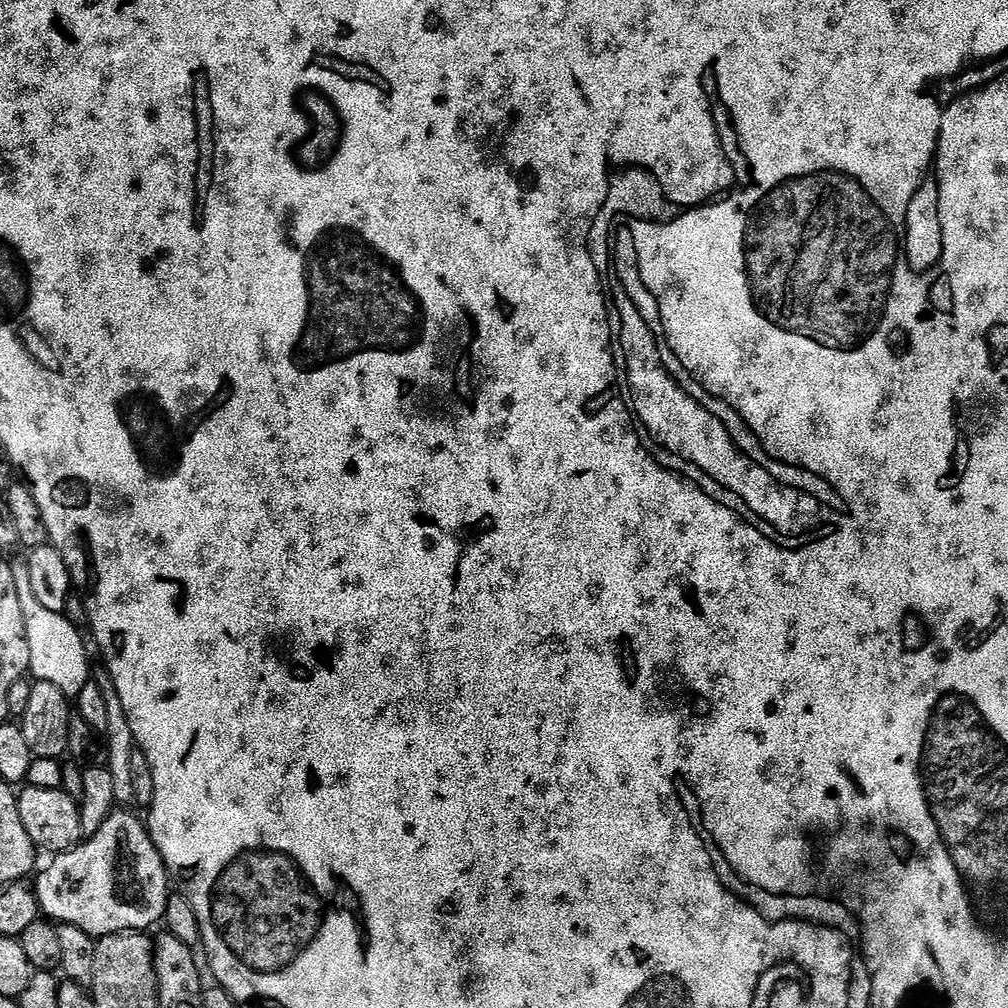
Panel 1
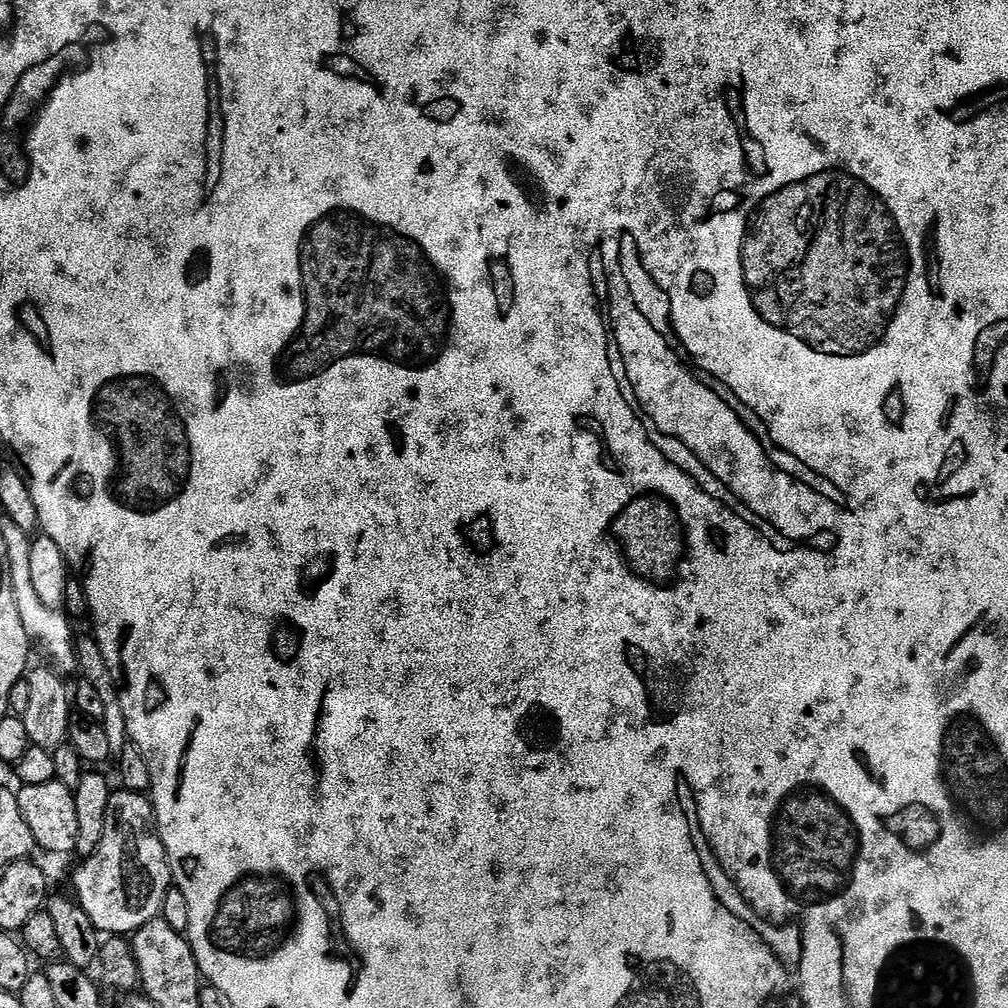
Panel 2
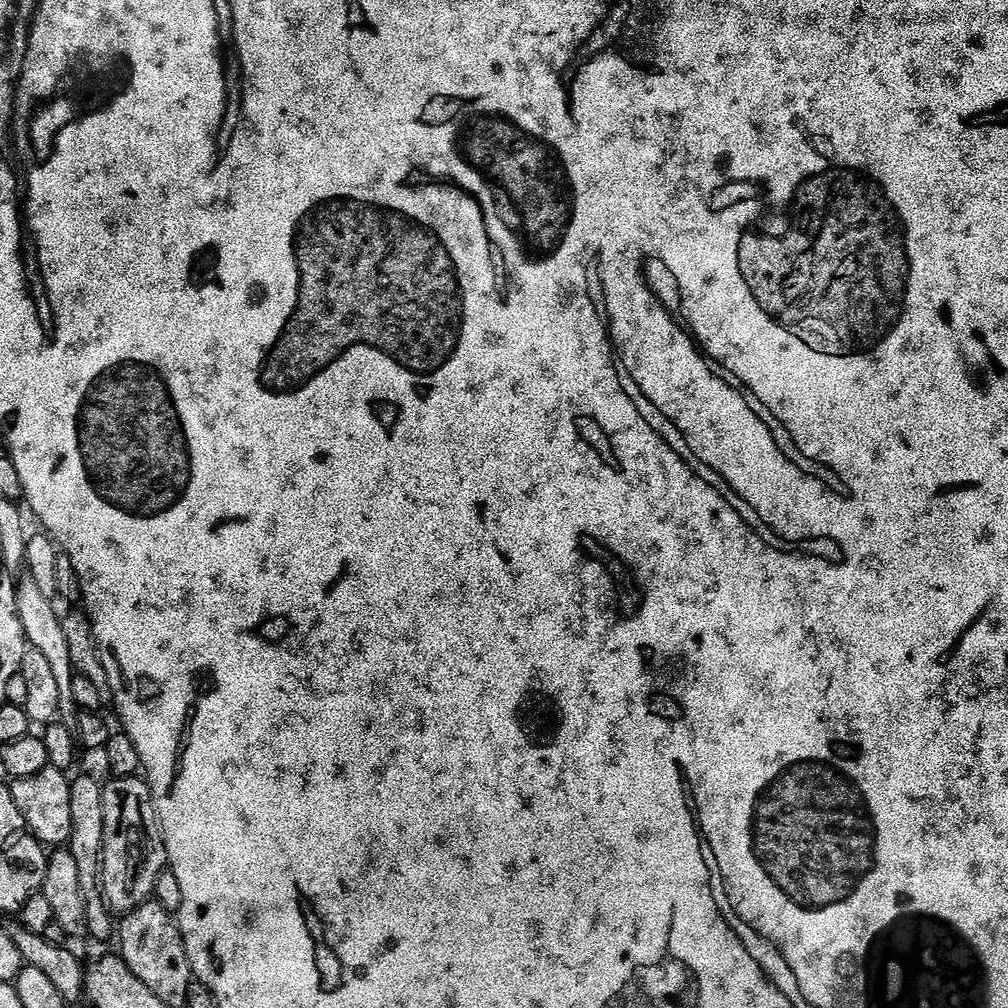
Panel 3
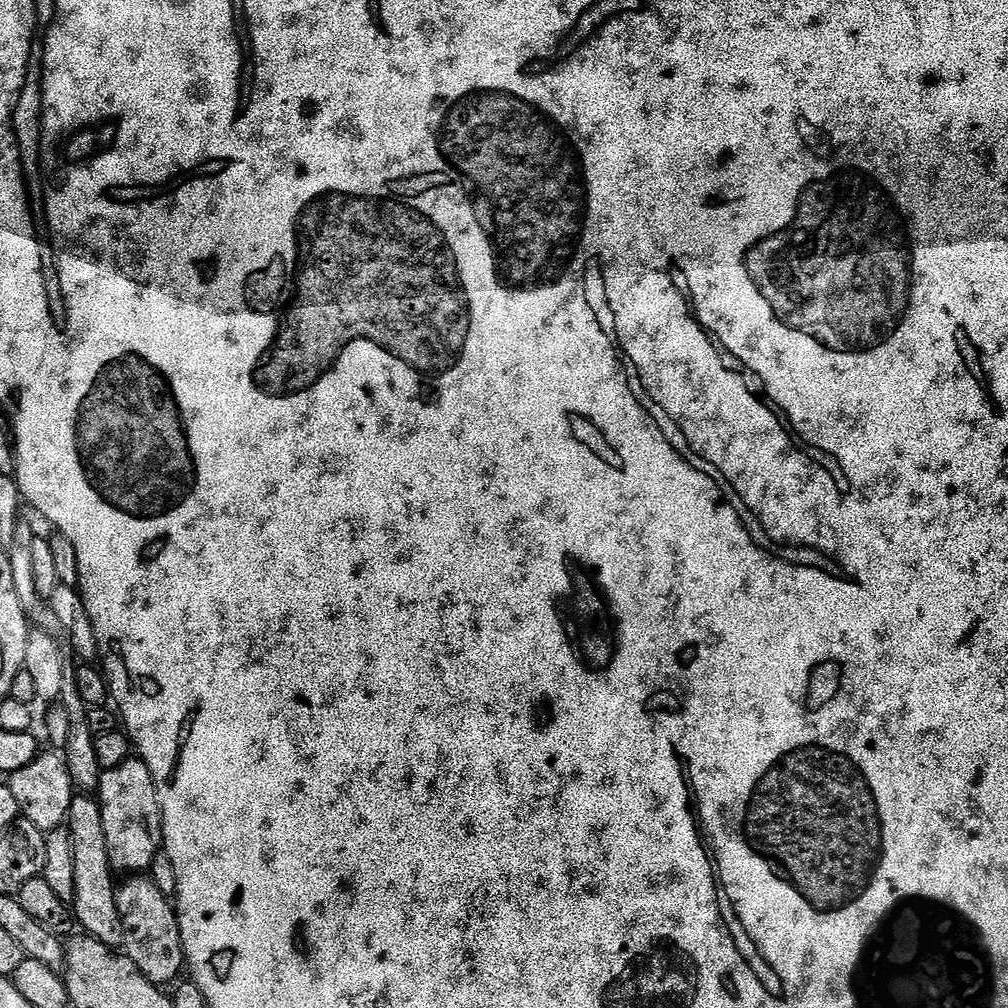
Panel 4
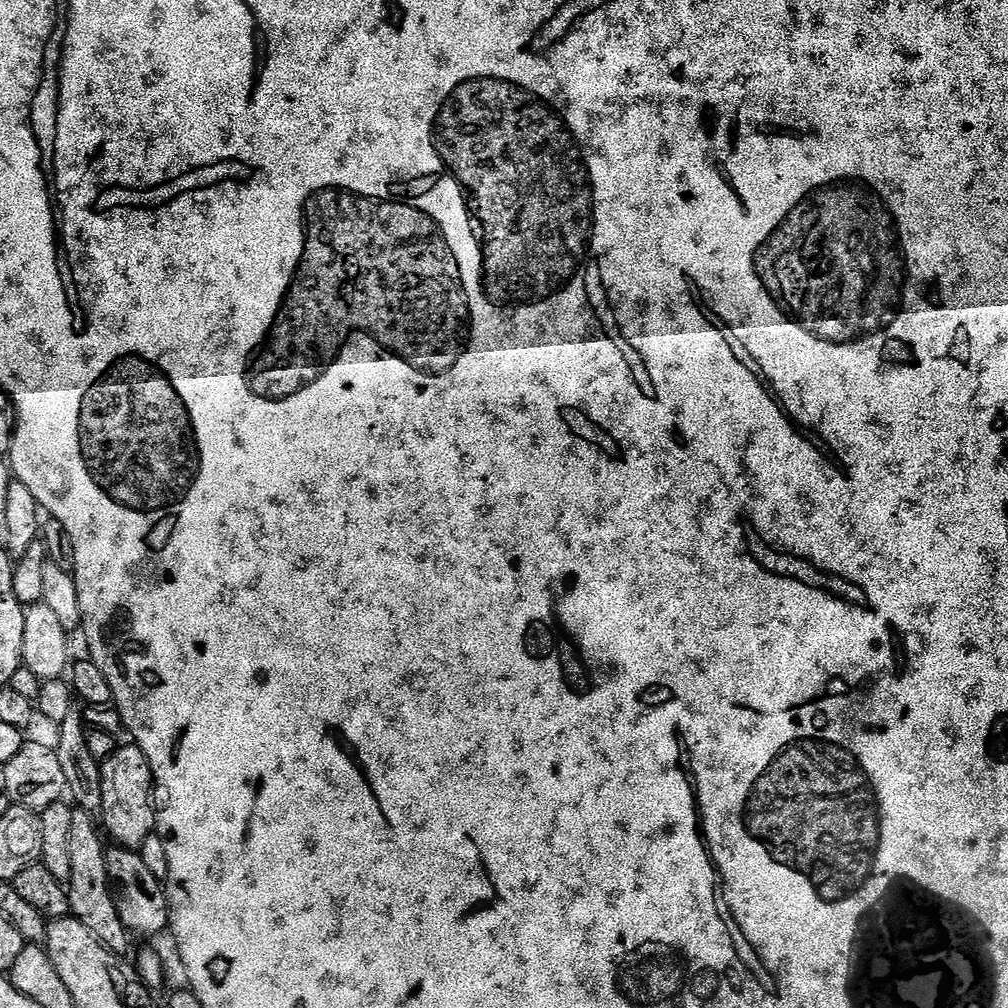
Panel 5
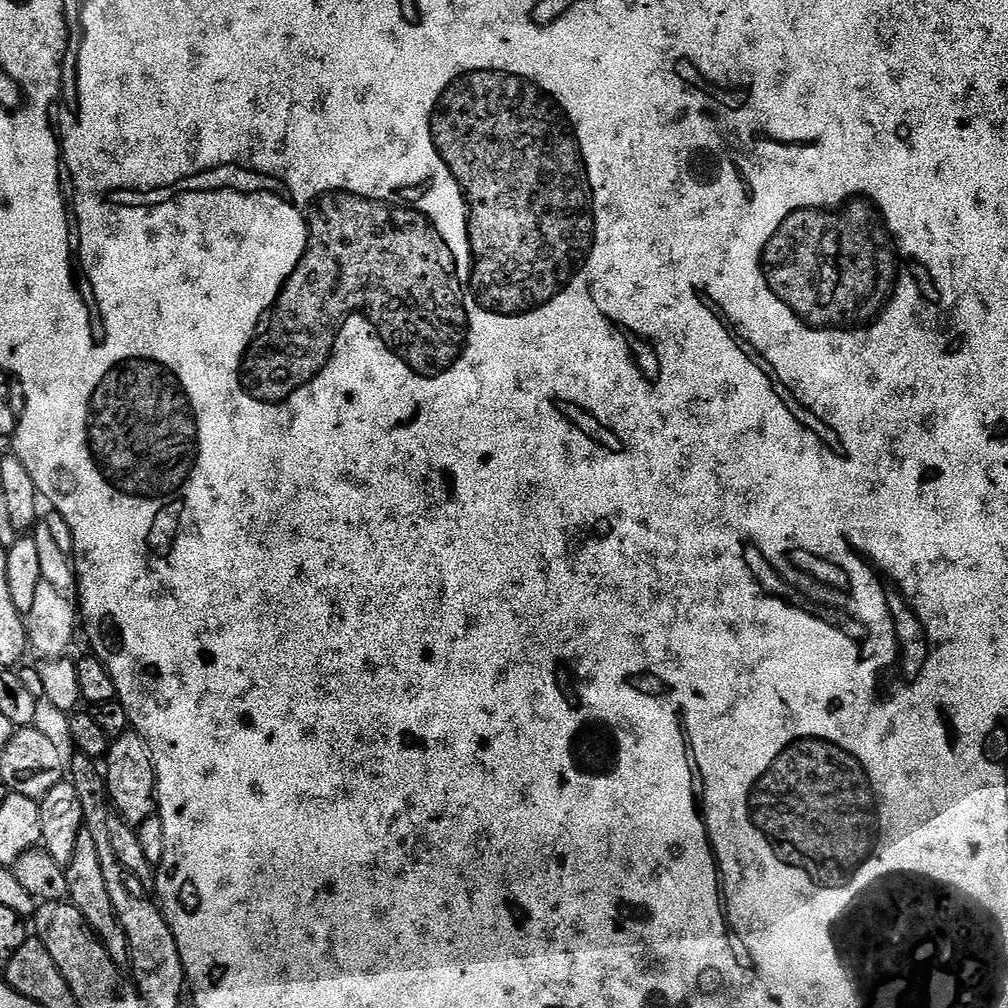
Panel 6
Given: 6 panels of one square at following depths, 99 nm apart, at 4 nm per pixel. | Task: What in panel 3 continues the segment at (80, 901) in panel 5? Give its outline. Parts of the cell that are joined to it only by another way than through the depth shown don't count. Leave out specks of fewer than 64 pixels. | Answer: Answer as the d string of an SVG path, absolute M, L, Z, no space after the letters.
M92 776L75 777L70 786L70 822L72 823L72 839L70 850L74 854L74 863L78 866L78 878L82 878L82 890L87 894L86 914L88 915L88 936L96 940L113 939L113 913L104 902L98 888L100 865L104 854L104 811L102 810L102 794L104 793L101 781Z

